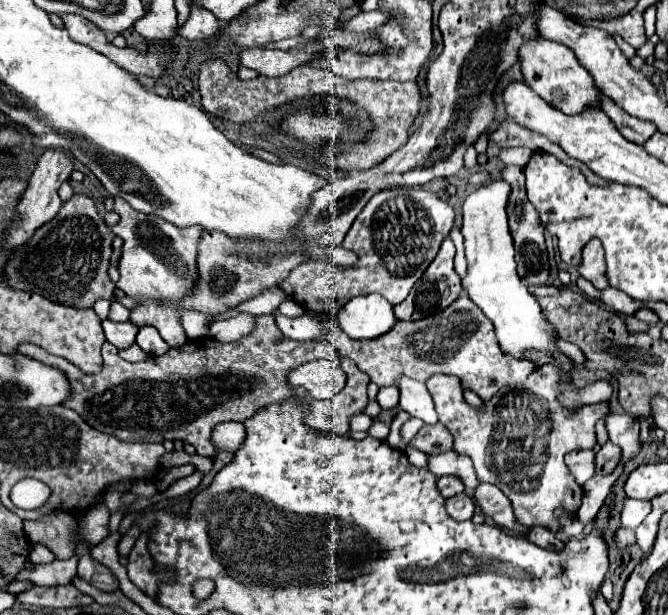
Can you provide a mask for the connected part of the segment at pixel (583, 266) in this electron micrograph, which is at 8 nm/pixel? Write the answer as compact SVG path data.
M592 238L584 250L582 250L582 262L578 266L580 276L588 278L596 288L606 288L608 280L604 276L604 250L602 250L602 242L598 238Z

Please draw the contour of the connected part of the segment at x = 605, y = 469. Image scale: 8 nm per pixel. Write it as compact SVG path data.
M606 442L598 454L596 454L596 474L612 474L620 458L620 450L616 450L616 444Z

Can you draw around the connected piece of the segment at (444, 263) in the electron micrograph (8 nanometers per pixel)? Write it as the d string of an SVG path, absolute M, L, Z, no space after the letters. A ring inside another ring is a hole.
M446 238L446 240L442 242L442 248L440 248L438 256L434 258L434 262L426 268L424 276L412 286L408 298L406 298L402 304L396 304L396 306L394 306L394 314L396 314L398 320L418 320L418 318L426 318L428 314L436 314L436 312L444 310L446 306L450 306L450 304L458 298L462 286L460 286L460 276L454 272L454 264L452 264L454 252L456 252L456 250L454 250L452 240Z

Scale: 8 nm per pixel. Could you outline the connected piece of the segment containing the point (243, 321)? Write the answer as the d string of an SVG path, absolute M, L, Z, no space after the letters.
M236 314L232 318L226 320L218 320L210 326L208 336L214 338L216 342L224 342L224 344L232 344L238 342L242 338L246 338L254 328L256 328L256 318L254 314Z

